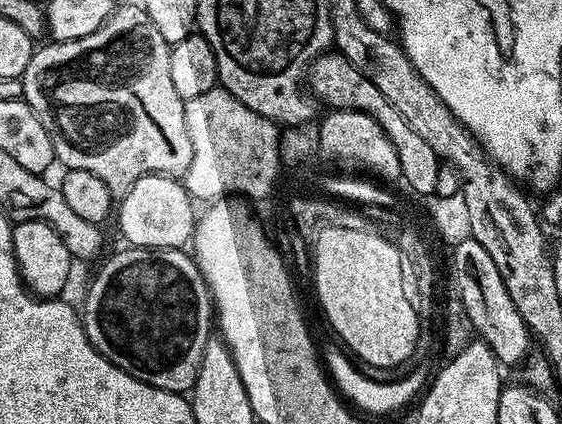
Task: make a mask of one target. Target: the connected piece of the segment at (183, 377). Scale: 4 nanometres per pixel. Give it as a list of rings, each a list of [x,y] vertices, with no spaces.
[[[154,247],[123,248],[100,267],[100,272],[88,287],[88,296],[82,307],[82,322],[86,337],[118,369],[130,373],[138,381],[158,389],[177,393],[191,392],[196,384],[202,353],[214,327],[214,308],[208,287],[196,268],[196,261],[184,249],[157,249]]]

